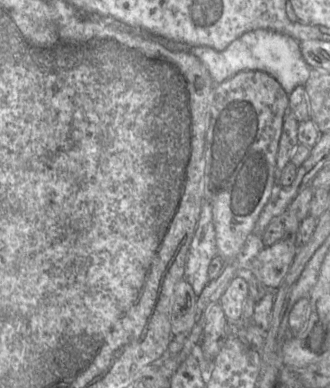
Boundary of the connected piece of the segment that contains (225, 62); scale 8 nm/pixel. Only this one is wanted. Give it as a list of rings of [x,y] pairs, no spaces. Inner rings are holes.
[[[267,29],[246,32],[223,51],[206,46],[192,46],[190,53],[205,65],[215,84],[220,84],[241,71],[257,70],[275,78],[287,95],[295,87],[304,86],[312,69],[302,56],[299,41],[287,34]]]

